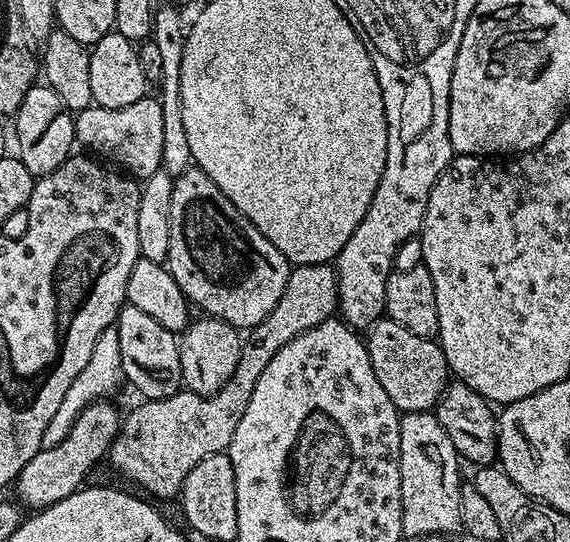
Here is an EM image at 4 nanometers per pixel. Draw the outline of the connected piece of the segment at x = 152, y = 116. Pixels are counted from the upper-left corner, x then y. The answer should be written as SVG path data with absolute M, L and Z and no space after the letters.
M153 96L143 97L121 108L92 104L75 116L76 141L107 156L108 161L113 160L112 163L139 180L146 180L162 169L163 127L162 106Z

